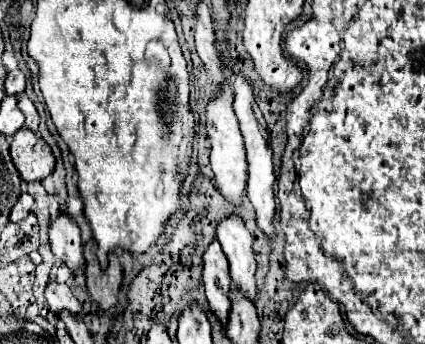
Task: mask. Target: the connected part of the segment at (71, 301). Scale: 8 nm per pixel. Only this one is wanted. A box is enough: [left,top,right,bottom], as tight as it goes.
[45,281,81,317]

